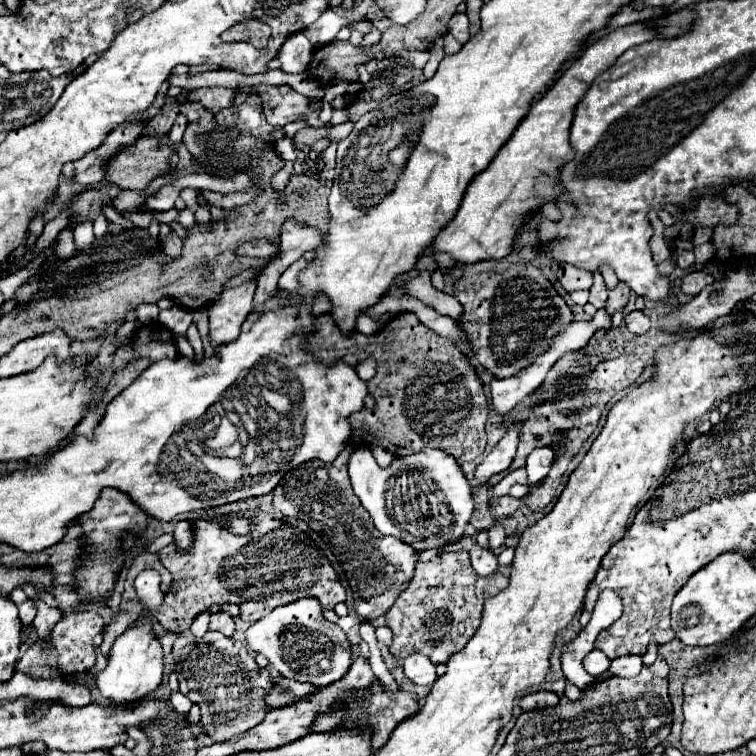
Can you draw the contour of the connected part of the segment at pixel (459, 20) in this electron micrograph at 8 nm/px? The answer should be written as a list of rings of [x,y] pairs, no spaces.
[[[457,13],[457,15],[453,15],[451,17],[451,21],[449,21],[449,33],[461,43],[461,45],[465,45],[467,41],[469,41],[469,19],[467,19],[467,15],[465,13]]]

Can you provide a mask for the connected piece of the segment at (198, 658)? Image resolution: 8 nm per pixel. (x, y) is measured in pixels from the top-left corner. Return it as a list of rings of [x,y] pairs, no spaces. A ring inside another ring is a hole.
[[[207,631],[203,645],[185,647],[175,663],[175,671],[179,675],[179,691],[201,707],[203,733],[215,743],[253,729],[271,711],[265,703],[267,693],[275,685],[269,669],[261,669],[241,641],[225,637],[223,633]]]

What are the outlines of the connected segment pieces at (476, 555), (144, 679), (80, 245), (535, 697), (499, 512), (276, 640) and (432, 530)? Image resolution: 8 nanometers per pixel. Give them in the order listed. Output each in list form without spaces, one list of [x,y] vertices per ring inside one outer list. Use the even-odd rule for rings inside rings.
[[[473,545],[471,551],[471,563],[473,563],[473,569],[479,573],[479,575],[489,575],[493,571],[497,571],[497,557],[495,553],[489,549],[489,547],[481,547],[481,545]]]
[[[137,623],[129,627],[111,647],[107,667],[97,673],[97,689],[105,699],[109,699],[117,707],[131,707],[143,701],[149,693],[153,693],[161,685],[163,675],[163,651],[159,639],[153,635],[147,623]]]
[[[83,221],[79,225],[75,225],[75,245],[79,251],[87,249],[93,243],[95,235],[93,235],[93,221]]]
[[[535,691],[535,693],[521,697],[521,707],[525,711],[541,709],[541,707],[555,707],[557,703],[559,703],[559,697],[553,691]]]
[[[508,495],[503,496],[499,500],[492,500],[493,507],[491,504],[489,505],[489,510],[494,519],[501,519],[507,517],[514,513],[520,507],[520,500],[512,498]]]
[[[299,599],[273,609],[267,617],[249,627],[247,643],[255,653],[265,655],[283,677],[311,683],[315,687],[339,681],[351,667],[351,643],[341,627],[325,621],[317,599]]]
[[[355,449],[349,457],[349,477],[351,477],[351,487],[355,495],[359,497],[361,505],[369,511],[375,527],[383,535],[393,535],[417,551],[429,549],[429,547],[443,547],[447,541],[457,539],[463,535],[469,517],[473,513],[473,493],[471,487],[455,461],[449,453],[443,453],[441,449],[423,449],[413,455],[405,457],[395,457],[389,467],[379,467],[375,457],[371,455],[369,449]]]

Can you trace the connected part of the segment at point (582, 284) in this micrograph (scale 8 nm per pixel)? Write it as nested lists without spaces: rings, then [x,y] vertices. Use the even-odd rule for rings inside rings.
[[[561,263],[559,271],[557,271],[557,281],[561,283],[561,287],[567,293],[573,293],[577,289],[589,289],[593,285],[593,275],[589,271],[577,269],[569,263]]]

